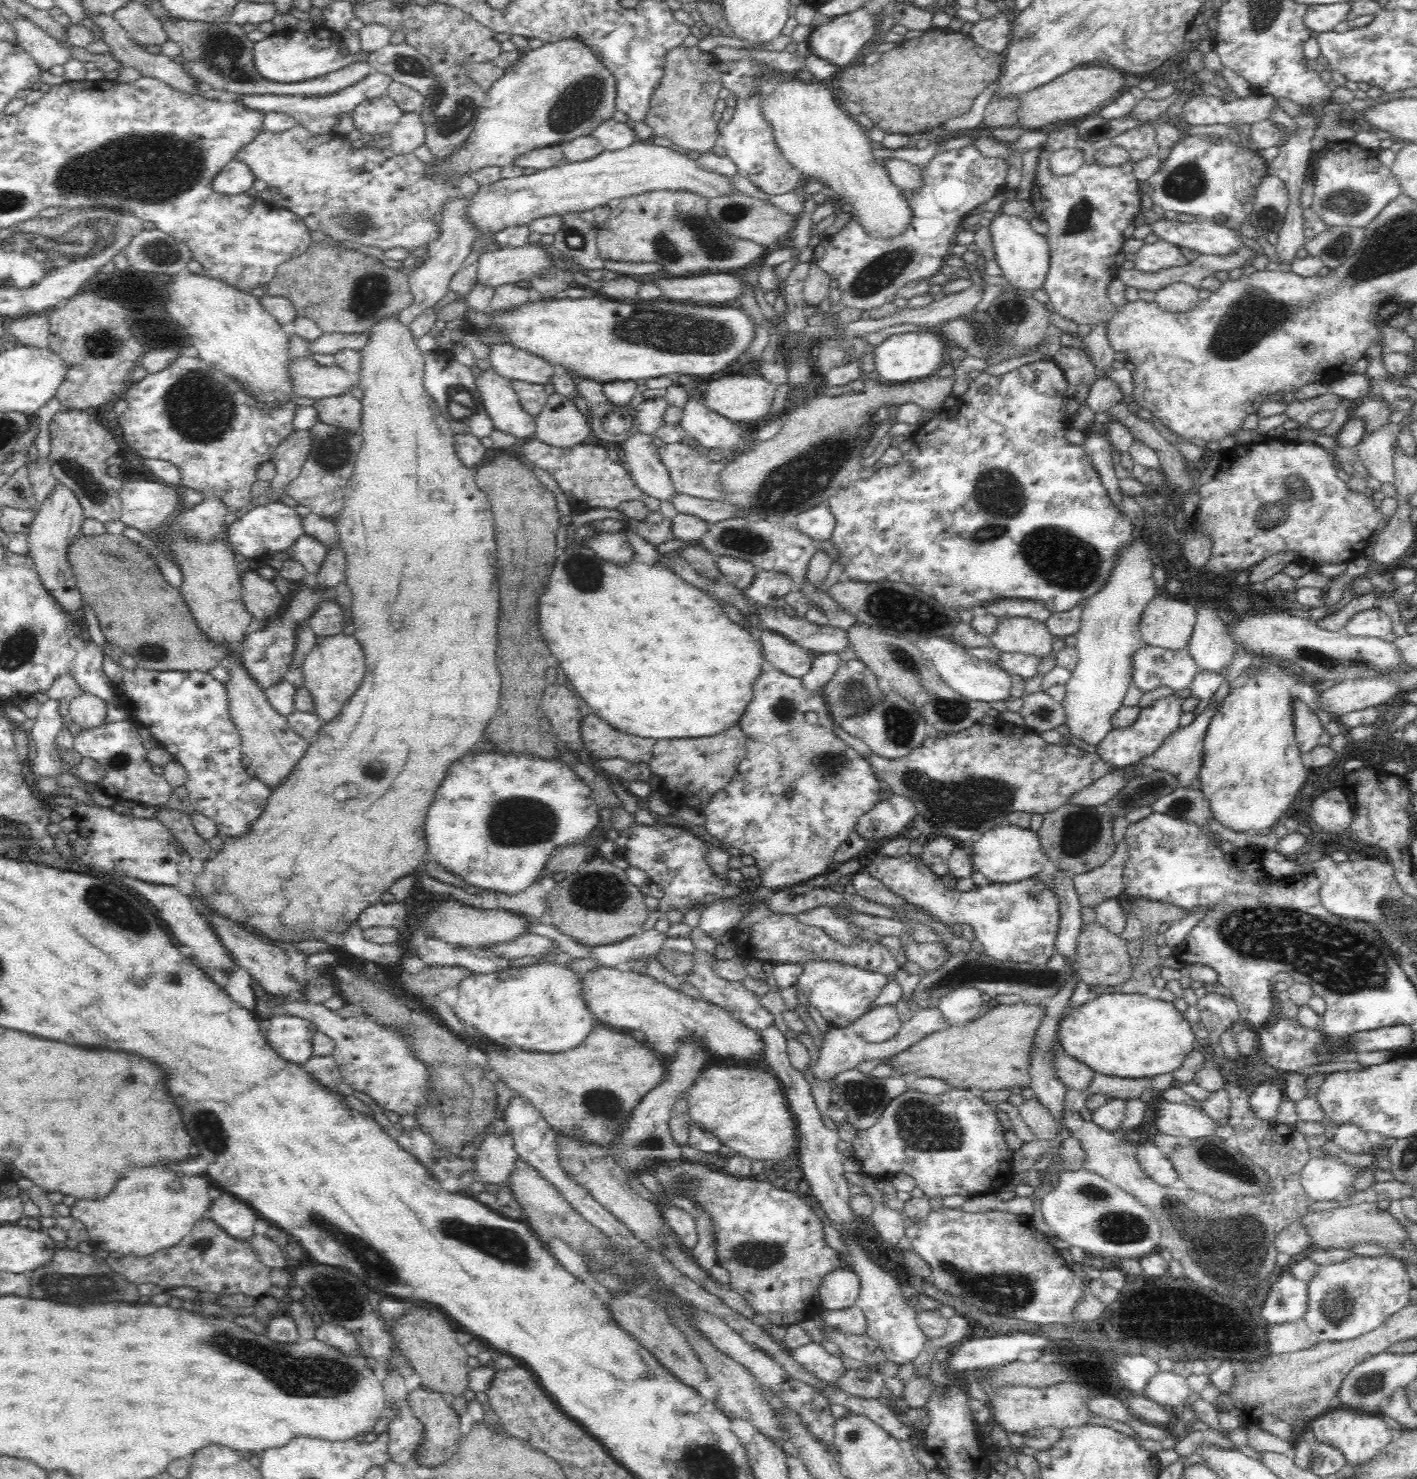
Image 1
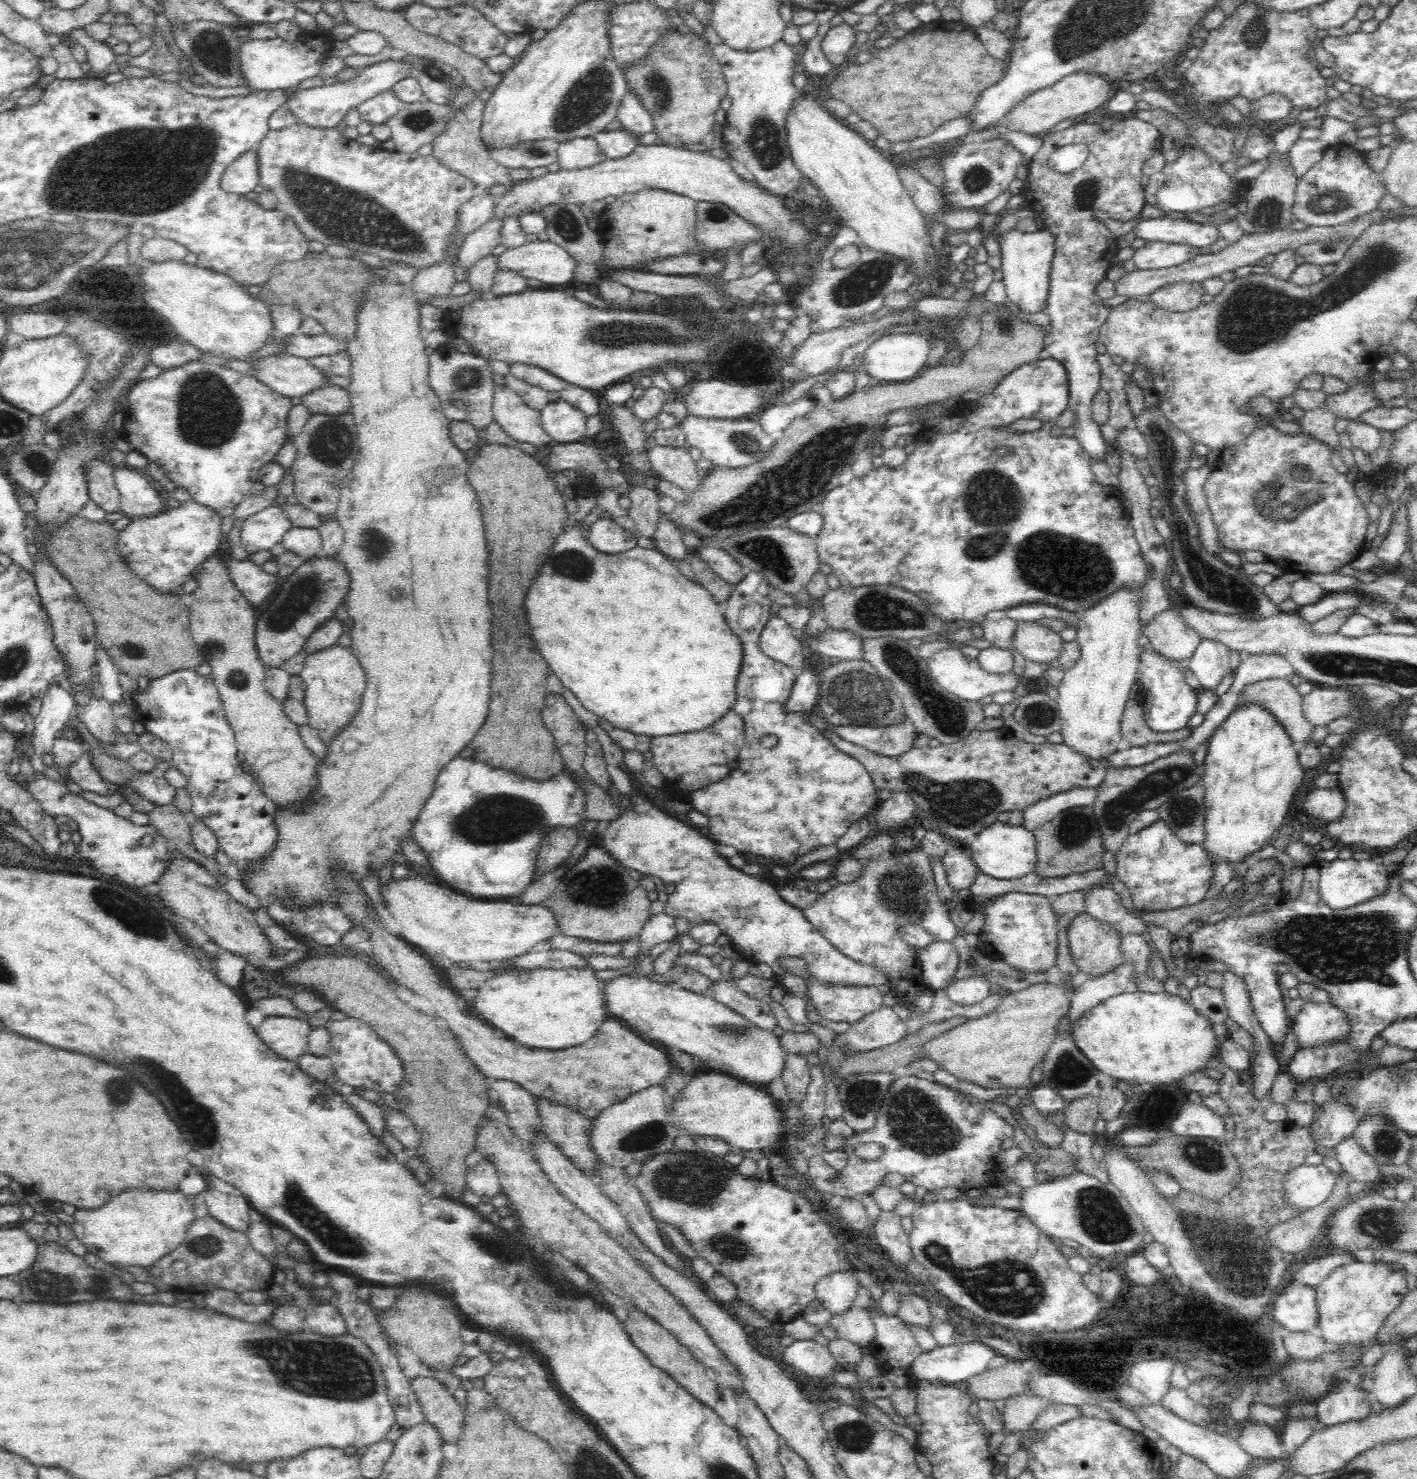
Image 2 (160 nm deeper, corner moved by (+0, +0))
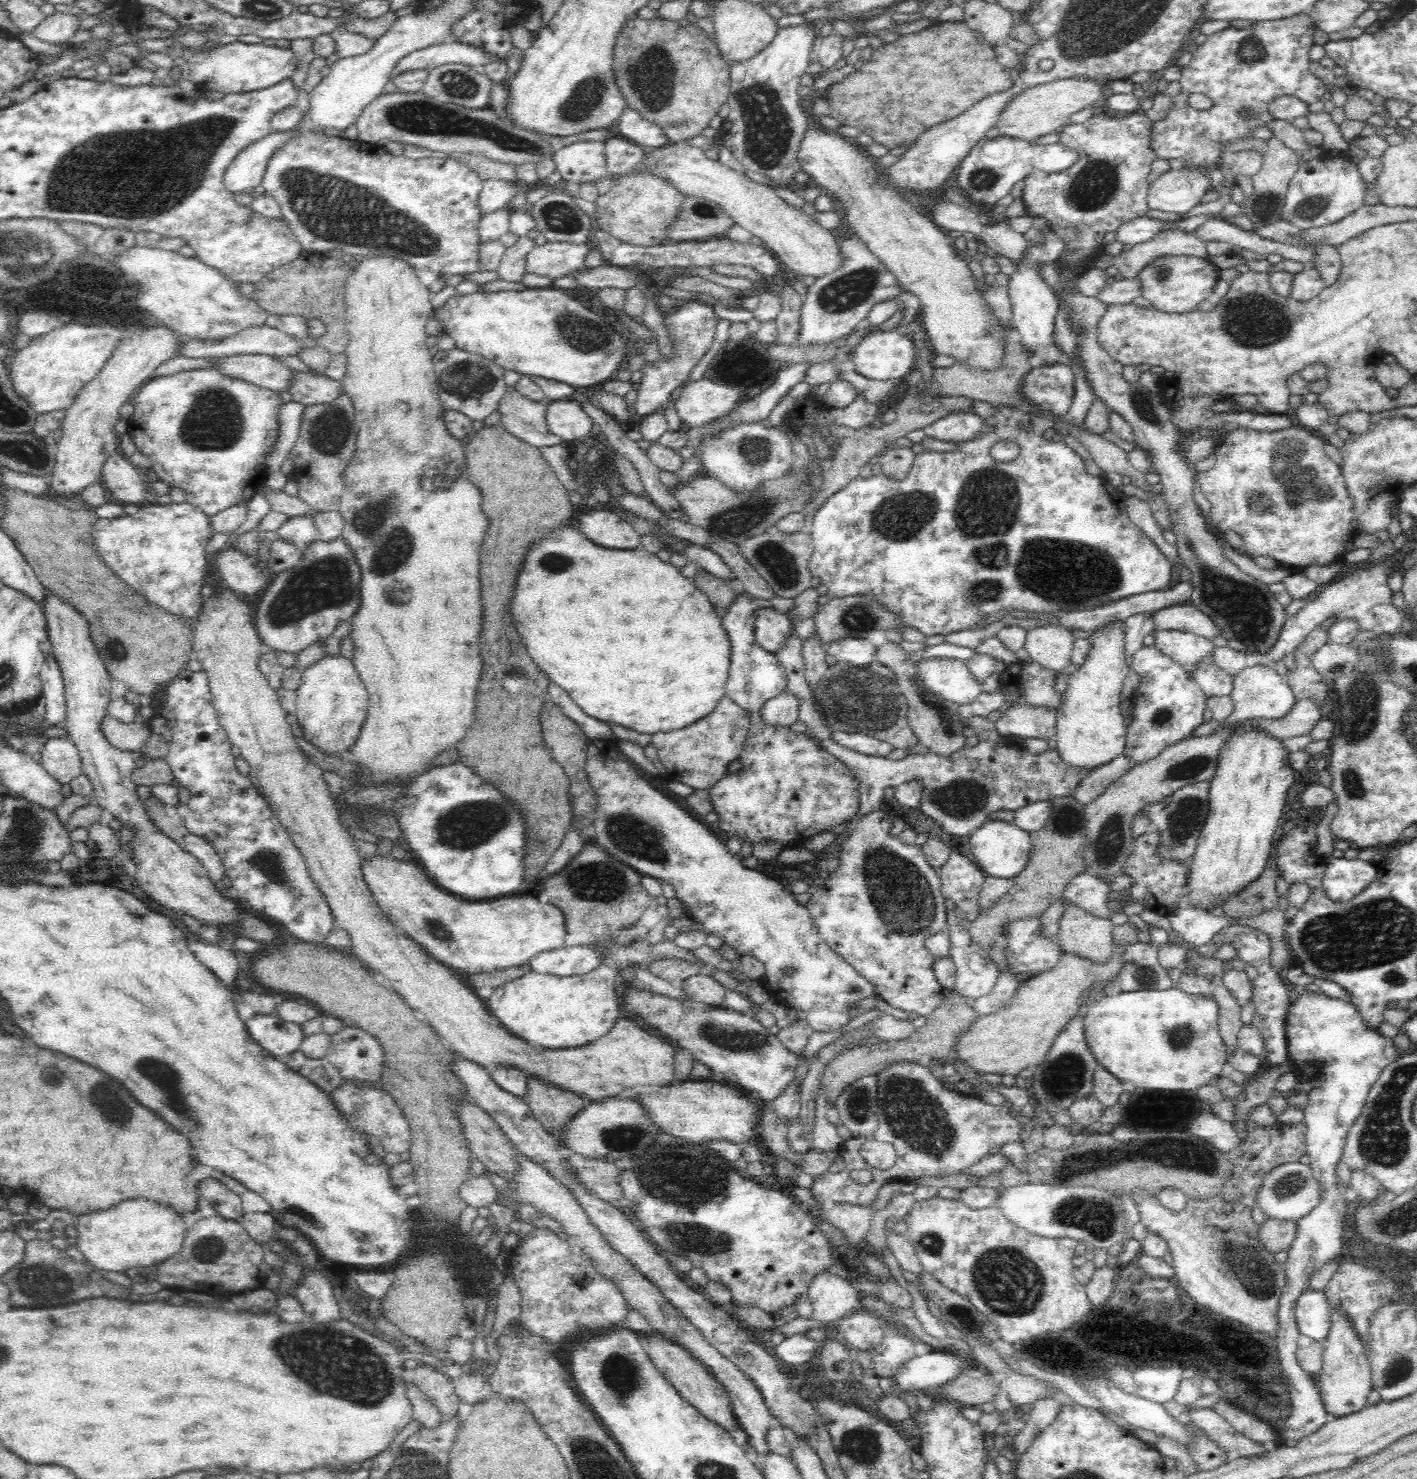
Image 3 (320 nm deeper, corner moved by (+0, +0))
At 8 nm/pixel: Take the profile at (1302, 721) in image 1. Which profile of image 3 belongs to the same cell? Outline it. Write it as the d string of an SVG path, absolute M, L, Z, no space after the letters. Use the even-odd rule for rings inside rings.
M1257 663L1244 666L1236 676L1233 677L1234 712L1225 720L1224 724L1250 720L1250 718L1282 718L1288 714L1294 706L1294 693L1286 684L1284 676L1276 673L1268 663Z

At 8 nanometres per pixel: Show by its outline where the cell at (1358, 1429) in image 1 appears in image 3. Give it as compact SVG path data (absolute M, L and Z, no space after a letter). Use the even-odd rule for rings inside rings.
M1340 1309L1332 1310L1331 1330L1323 1345L1323 1367L1317 1376L1318 1390L1328 1414L1343 1417L1367 1406L1367 1397L1373 1385L1366 1348L1354 1329L1354 1323Z

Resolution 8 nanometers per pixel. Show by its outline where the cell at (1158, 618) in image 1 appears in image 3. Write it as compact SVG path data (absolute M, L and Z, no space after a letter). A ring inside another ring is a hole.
M1159 630L1155 632L1155 647L1178 666L1199 664L1210 657L1214 643L1209 638L1188 631Z

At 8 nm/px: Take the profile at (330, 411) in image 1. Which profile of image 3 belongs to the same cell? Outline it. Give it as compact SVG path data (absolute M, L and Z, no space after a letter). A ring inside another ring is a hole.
M293 371L290 386L286 388L292 395L292 400L303 405L332 402L338 396L341 383L338 383L324 374L310 371Z

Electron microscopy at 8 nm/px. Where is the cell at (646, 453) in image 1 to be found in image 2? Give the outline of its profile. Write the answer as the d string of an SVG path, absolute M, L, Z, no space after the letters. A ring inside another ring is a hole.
M610 404L607 409L608 415L612 418L614 429L620 432L624 446L635 452L645 452L644 444L647 440L644 435L643 421L640 420L630 408L622 404Z

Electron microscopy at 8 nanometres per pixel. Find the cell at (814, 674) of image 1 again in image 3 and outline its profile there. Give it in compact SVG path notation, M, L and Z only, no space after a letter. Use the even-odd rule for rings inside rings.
M782 692L761 704L758 716L766 726L789 727L797 721L798 699L794 694Z

